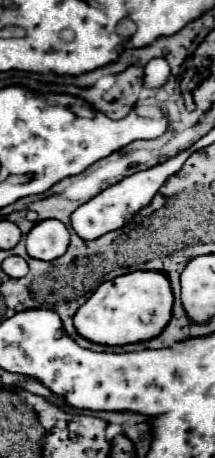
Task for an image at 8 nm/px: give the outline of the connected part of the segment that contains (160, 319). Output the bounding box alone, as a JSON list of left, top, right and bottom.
[74,270,174,346]

